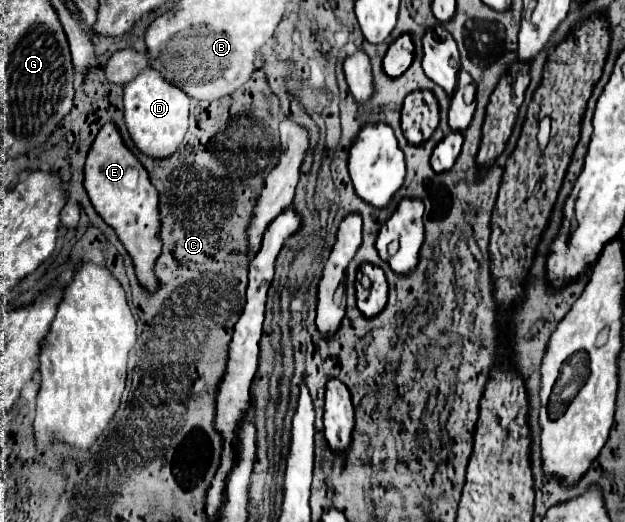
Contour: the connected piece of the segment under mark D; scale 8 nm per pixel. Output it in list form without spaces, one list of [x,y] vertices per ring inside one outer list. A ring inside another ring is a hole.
[[[144,70],[132,84],[124,86],[124,122],[134,146],[154,158],[164,160],[170,158],[178,148],[188,130],[188,110],[190,110],[188,94],[180,92],[174,84],[166,82],[156,70]]]

